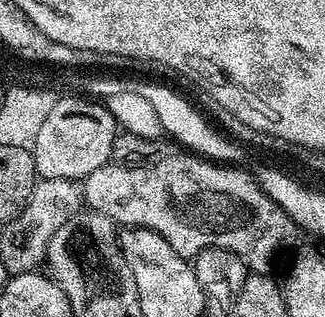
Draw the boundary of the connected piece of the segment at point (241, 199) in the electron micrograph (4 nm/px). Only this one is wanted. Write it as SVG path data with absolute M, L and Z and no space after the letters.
M182 150L175 156L167 154L156 167L144 170L108 163L87 176L81 189L85 203L93 211L104 213L115 225L152 230L176 254L187 258L205 248L227 248L246 263L250 272L269 273L274 255L300 235L297 224L261 189L249 171L219 166Z

